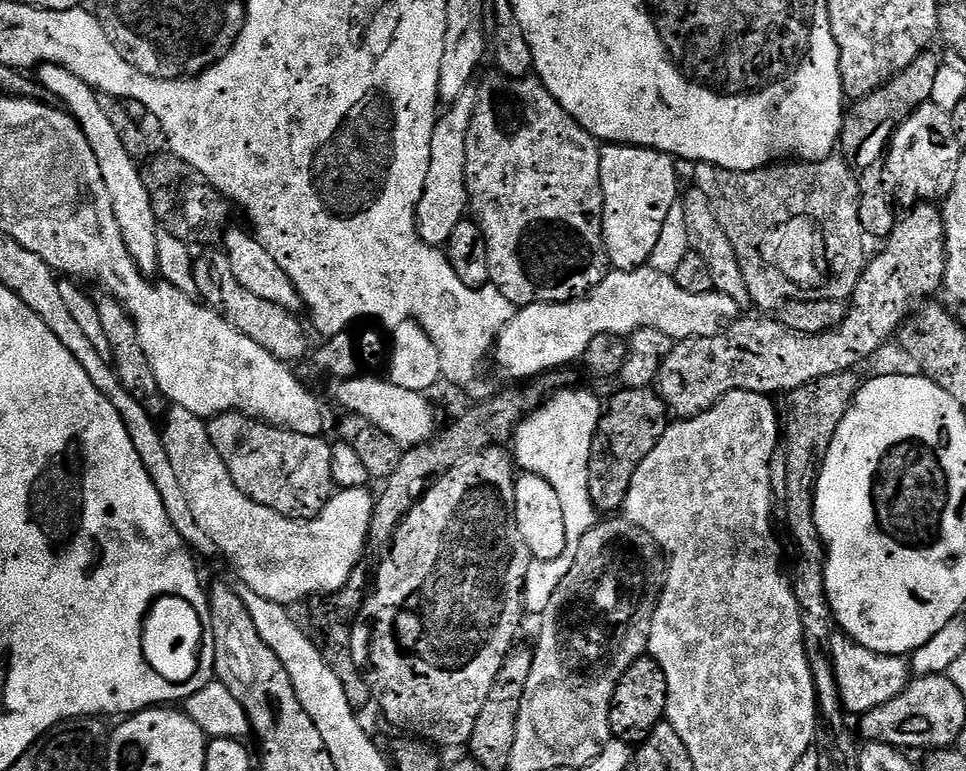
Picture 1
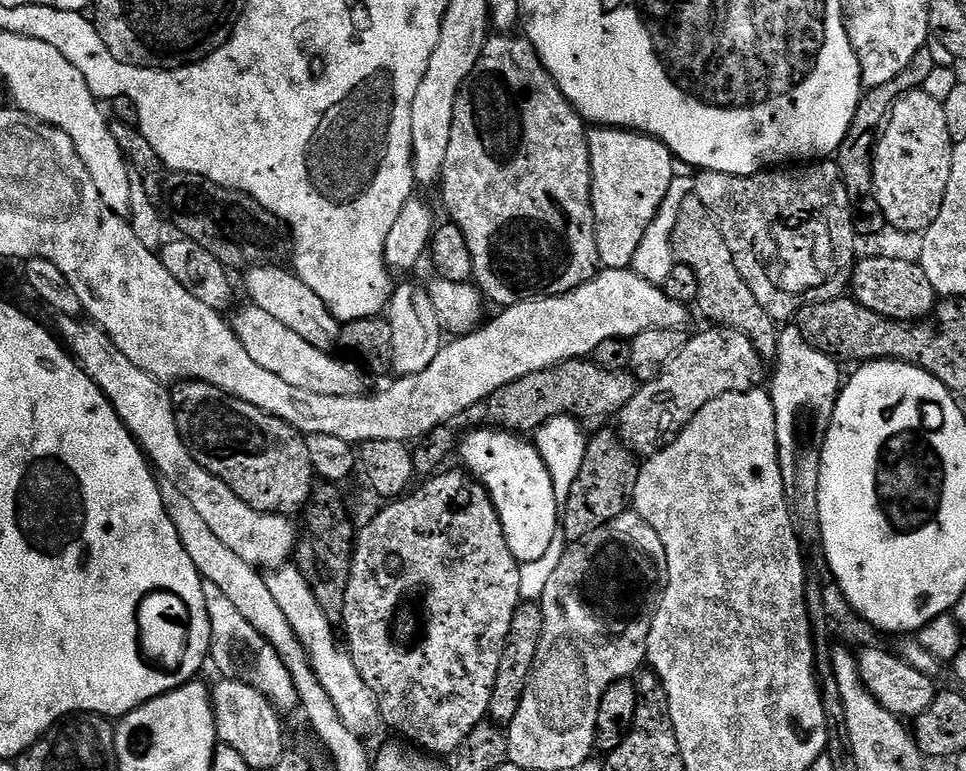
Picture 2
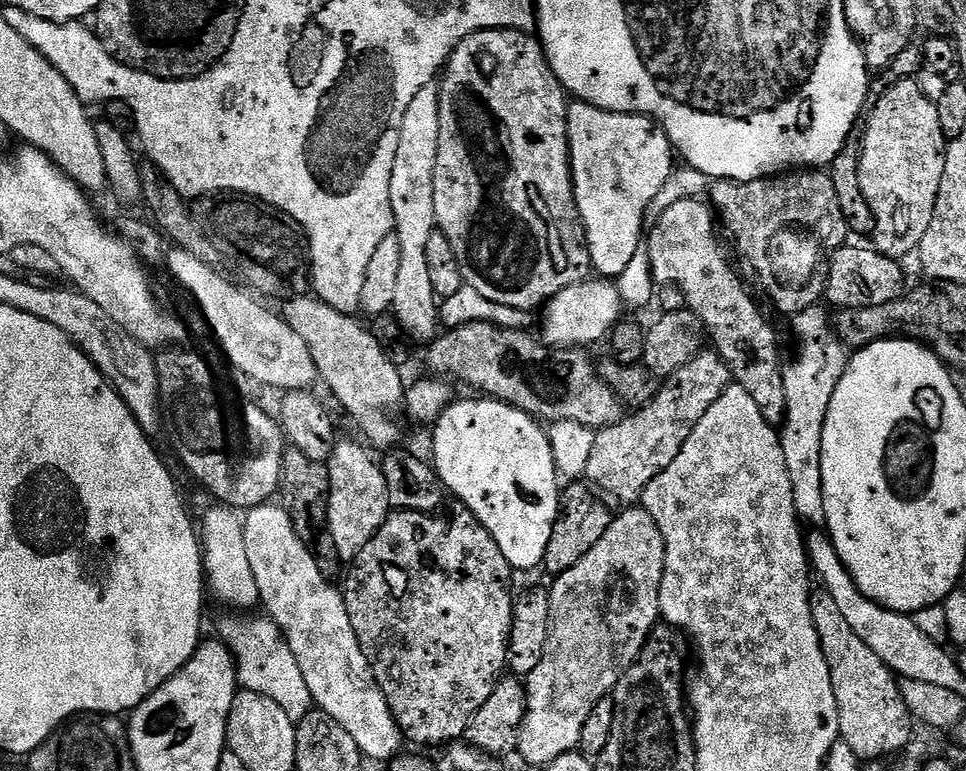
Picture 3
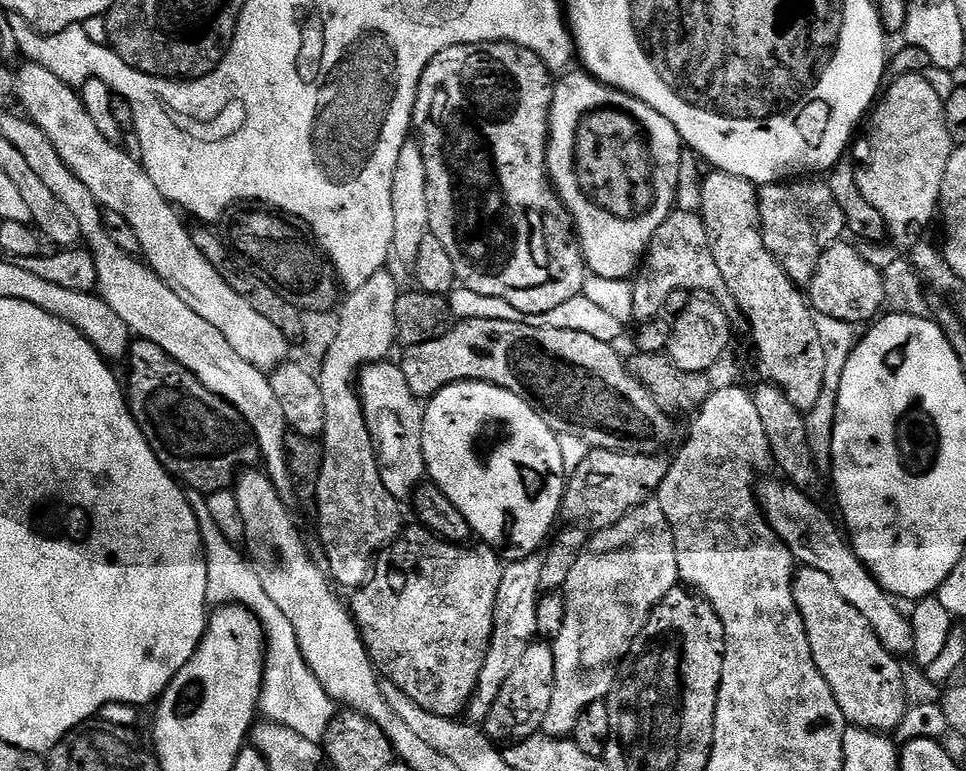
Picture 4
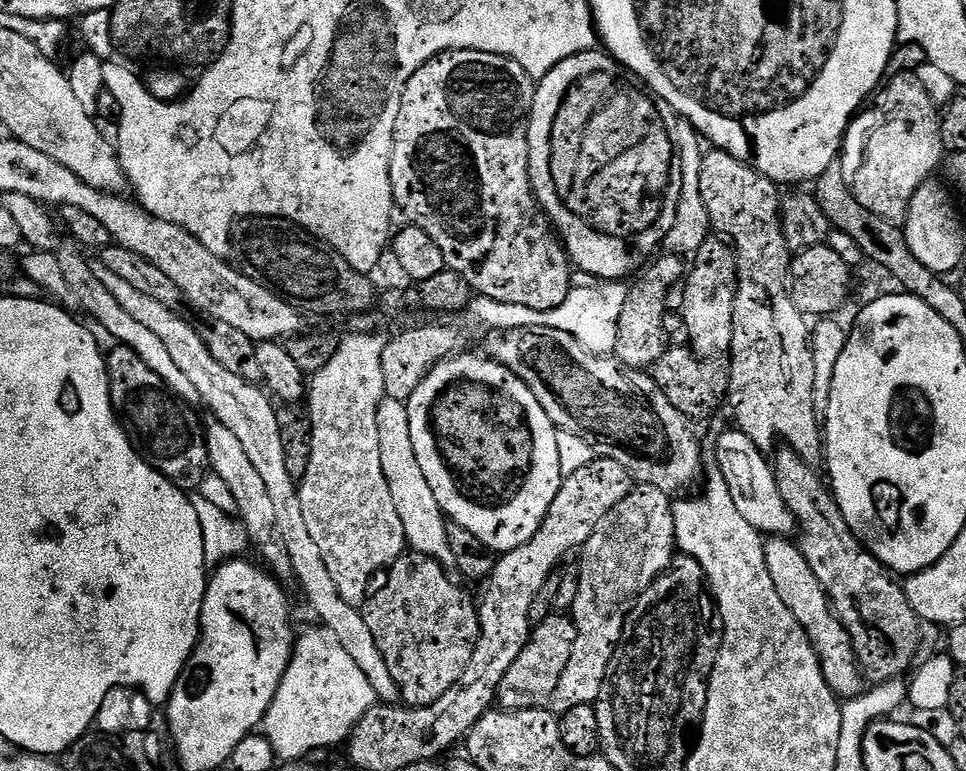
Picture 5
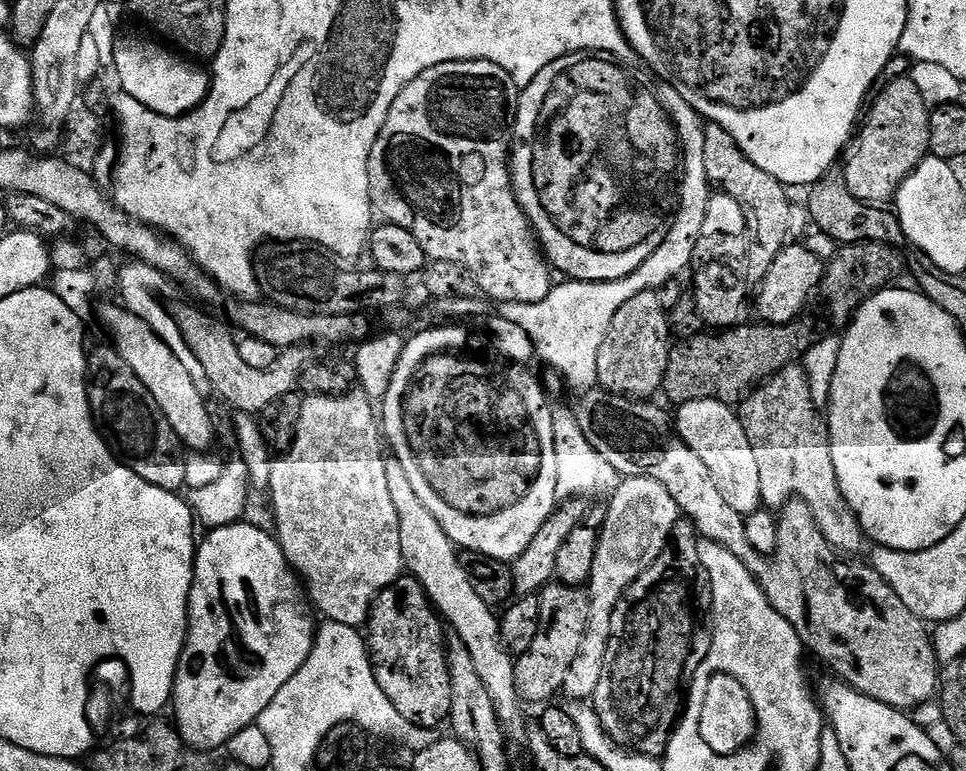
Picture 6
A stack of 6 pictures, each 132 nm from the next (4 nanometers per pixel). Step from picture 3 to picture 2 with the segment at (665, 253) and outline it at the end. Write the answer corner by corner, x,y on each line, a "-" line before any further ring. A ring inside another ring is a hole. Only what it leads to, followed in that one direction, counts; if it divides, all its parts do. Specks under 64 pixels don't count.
695,194
682,202
672,241
677,264
690,266
698,280
698,296
694,304
697,309
700,308
701,314
712,320
708,322
713,325
746,334
764,361
775,361
780,337
777,321
772,320
770,314
758,306
758,298
750,294
750,286
746,286
742,274
738,274
738,266
734,266
734,254
730,254
730,246
726,246
726,238
722,238
718,222

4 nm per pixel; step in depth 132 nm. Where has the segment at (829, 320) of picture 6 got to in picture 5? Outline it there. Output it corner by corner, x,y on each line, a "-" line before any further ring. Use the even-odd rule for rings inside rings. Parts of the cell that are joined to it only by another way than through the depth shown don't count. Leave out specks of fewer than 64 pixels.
688,346
665,347
662,358
654,362
650,369
652,381
670,398
670,406
678,410
689,421
704,420
712,416
728,399
728,369
719,359
704,360

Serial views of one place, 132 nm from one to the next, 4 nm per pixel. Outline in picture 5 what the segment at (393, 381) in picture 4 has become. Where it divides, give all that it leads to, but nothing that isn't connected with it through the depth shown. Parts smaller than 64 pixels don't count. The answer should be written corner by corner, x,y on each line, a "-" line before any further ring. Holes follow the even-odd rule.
384,399
378,410
378,446
382,450
382,474
386,474
386,482
390,486
390,498
394,498
394,506
398,510
398,518
402,518
402,530
407,547
413,552
421,552
445,566
454,565
454,554
448,544
448,524
444,511
438,506
438,498
434,498
434,490
430,490
430,482
422,475
422,466
418,466
418,458
414,458
414,442
410,442
410,422
408,421
408,405
402,400

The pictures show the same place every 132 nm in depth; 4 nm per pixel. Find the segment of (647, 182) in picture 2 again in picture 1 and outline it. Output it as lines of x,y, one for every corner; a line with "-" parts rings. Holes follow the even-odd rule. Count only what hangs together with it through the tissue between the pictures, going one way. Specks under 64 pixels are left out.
608,144
600,149
600,185
602,186
602,198
604,199
604,213
602,214
602,230
604,231
604,249
608,255
608,263
615,271
618,272
633,272
635,268
642,268
648,264
650,254
654,252
654,245
658,242
659,235
662,234
662,225
666,222
666,217
670,214
670,206
674,206
678,203
678,192
676,196
676,164
677,161
673,157
669,156
667,152
657,152
655,148
637,148
630,144

